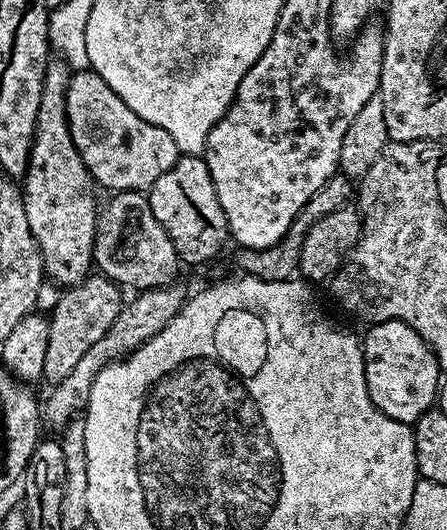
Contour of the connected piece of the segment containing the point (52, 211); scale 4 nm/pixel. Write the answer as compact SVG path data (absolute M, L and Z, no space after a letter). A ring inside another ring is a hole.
M49 60L48 70L44 73L44 90L42 103L38 107L36 133L32 137L28 172L22 178L26 223L44 257L45 274L60 287L78 285L93 272L92 248L96 242L98 216L98 204L96 205L96 197L92 194L92 175L84 165L78 147L74 147L65 113L69 76L67 61Z

